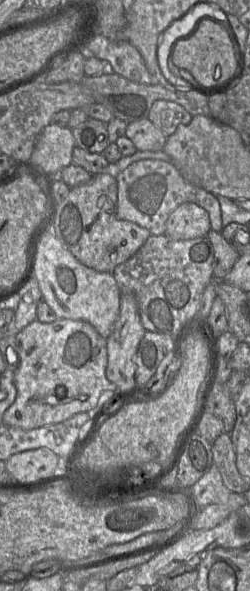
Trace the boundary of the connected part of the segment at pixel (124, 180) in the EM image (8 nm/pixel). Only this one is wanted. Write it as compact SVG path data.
M155 159L139 160L118 172L116 180L117 217L147 229L152 235L164 234L170 213L186 202L195 203L208 212L212 230L221 232L223 229L221 207L217 196L186 181L170 162Z

